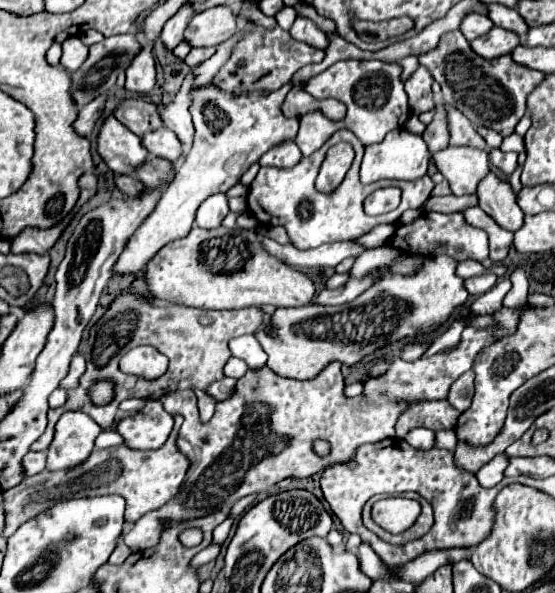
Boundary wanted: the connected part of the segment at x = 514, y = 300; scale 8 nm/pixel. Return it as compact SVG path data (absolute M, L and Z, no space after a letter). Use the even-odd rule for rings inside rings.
M515 269L509 279L513 281L511 291L505 295L503 299L503 307L523 307L527 303L527 289L529 289L529 281L523 269Z

